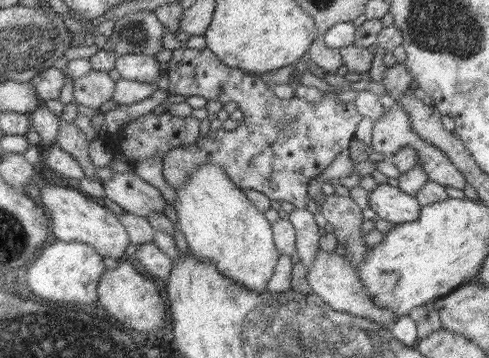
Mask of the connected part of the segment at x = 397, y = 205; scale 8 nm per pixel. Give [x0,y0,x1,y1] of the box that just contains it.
[369,183,422,225]

